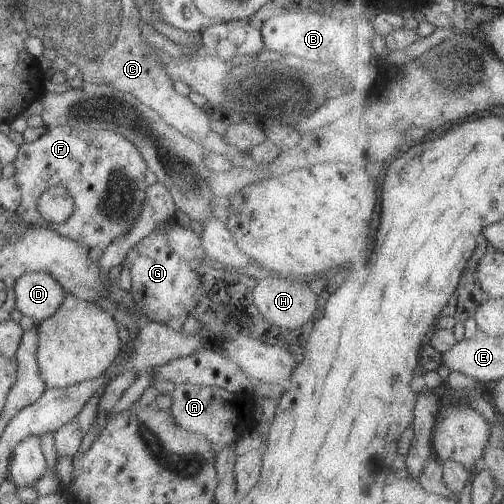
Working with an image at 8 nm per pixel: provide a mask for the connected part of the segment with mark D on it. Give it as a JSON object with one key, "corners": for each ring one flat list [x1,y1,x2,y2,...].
{"corners":[[35,272,23,274,15,282,15,297,17,308,24,316,30,316,38,325,46,318,50,318,64,302,67,292,64,287,50,274]]}

